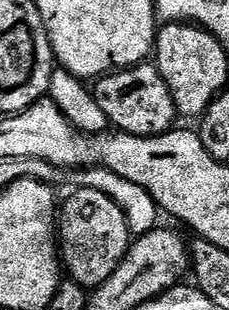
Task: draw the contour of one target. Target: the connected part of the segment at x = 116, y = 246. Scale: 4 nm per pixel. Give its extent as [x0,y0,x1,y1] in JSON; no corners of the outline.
[60,186,132,290]

